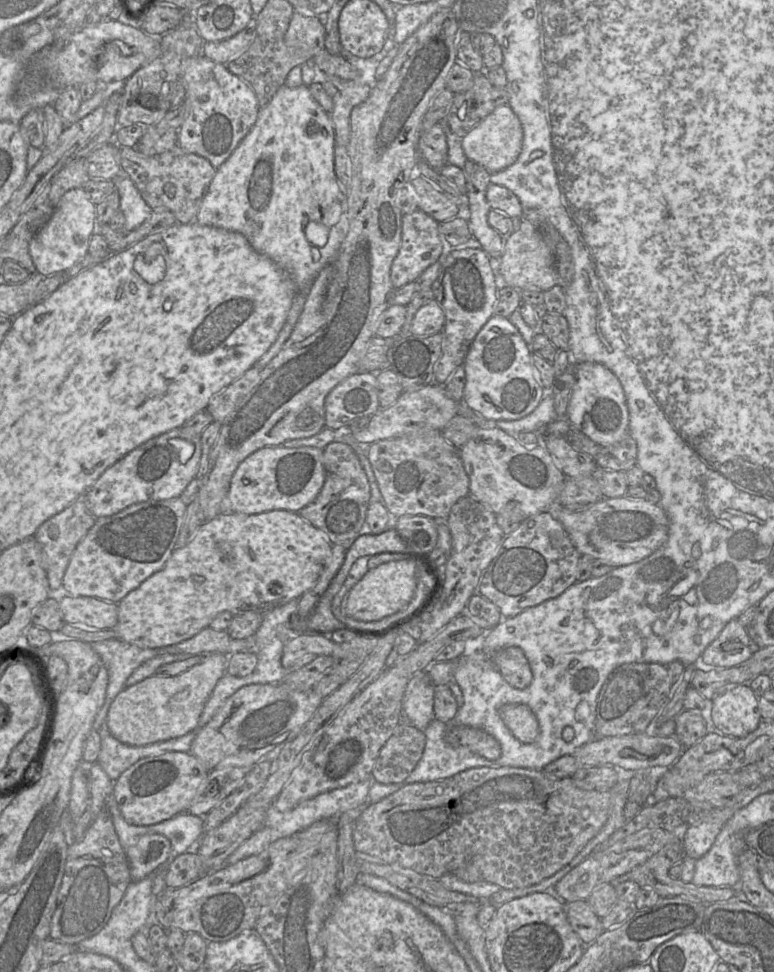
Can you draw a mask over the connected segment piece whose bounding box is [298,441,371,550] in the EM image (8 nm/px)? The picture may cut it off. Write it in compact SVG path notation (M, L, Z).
M333 441L322 449L323 465L326 472L325 482L317 497L298 513L316 528L323 531L332 545L342 545L346 550L365 530L365 519L368 506L371 503L371 492L366 474L354 450L346 443Z

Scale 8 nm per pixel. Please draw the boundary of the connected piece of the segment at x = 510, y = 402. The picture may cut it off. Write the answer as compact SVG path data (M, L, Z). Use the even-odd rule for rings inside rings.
M506 317L489 318L472 341L463 367L463 402L487 419L521 419L536 409L547 392L534 369L530 346Z

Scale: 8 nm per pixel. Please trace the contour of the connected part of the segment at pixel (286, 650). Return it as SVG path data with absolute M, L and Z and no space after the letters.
M304 632L284 644L281 664L284 668L288 668L307 653L332 656L336 645L339 644L333 642L328 635Z

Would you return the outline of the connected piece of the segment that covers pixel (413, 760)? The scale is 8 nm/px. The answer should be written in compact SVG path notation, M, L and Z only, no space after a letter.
M400 722L383 745L376 758L371 775L381 784L404 781L422 757L425 734L407 722Z

